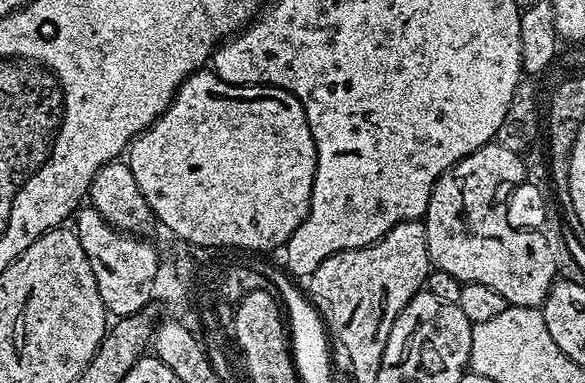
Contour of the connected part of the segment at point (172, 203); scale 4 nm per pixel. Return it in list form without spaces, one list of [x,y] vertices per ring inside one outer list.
[[[200,70],[188,76],[186,82],[176,90],[169,107],[144,132],[132,140],[131,147],[125,153],[125,163],[133,170],[133,178],[137,178],[137,186],[141,186],[141,194],[151,207],[152,217],[158,223],[160,220],[172,232],[170,234],[172,237],[188,240],[189,243],[199,244],[208,250],[252,248],[255,252],[267,252],[270,248],[282,249],[307,216],[315,177],[315,143],[301,102],[284,88],[258,84],[230,84],[215,75],[214,71]]]

